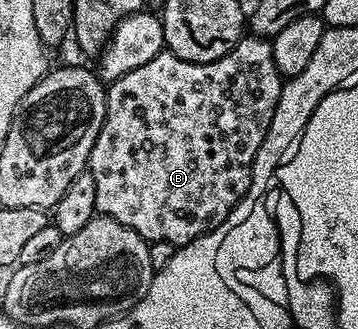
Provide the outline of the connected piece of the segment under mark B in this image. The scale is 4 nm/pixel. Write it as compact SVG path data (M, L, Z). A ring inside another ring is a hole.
M242 37L223 57L210 63L192 63L175 57L167 49L147 65L139 65L139 69L131 69L131 73L123 73L123 77L112 80L105 92L105 120L103 129L99 129L99 137L95 137L95 145L89 154L87 169L91 177L95 177L95 205L97 215L106 215L119 225L127 225L127 229L135 229L139 237L150 244L155 241L167 241L172 247L179 248L195 241L208 231L213 231L237 207L237 203L248 193L254 174L254 161L258 149L267 137L267 129L271 125L271 117L275 117L275 105L281 96L283 77L273 60L273 45L268 38Z

